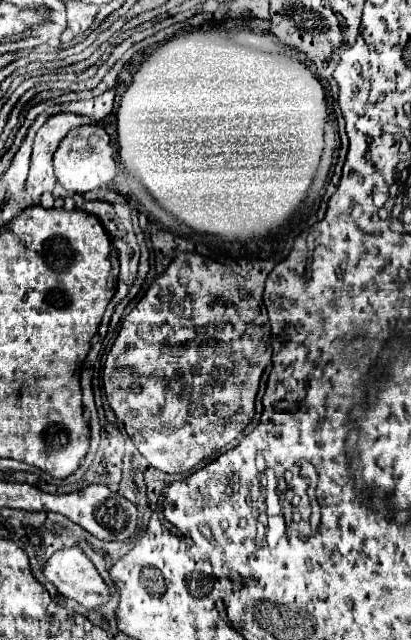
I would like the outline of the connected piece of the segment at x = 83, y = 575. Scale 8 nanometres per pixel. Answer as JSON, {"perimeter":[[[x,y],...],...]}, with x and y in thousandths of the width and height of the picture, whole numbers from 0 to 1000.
{"perimeter":[[[173,853],[173,856],[153,856],[144,863],[134,863],[105,884],[105,900],[163,934],[187,938],[192,944],[202,944],[207,950],[241,950],[265,938],[265,919],[251,909],[251,903],[236,897],[226,878],[202,866],[202,859],[192,853]]]}

